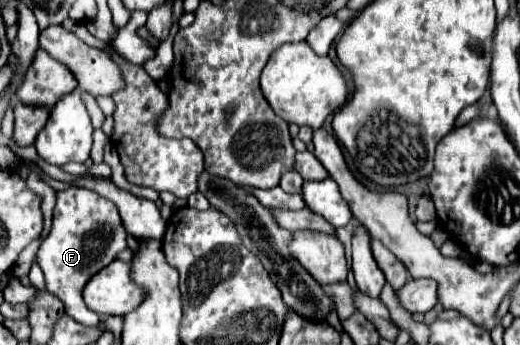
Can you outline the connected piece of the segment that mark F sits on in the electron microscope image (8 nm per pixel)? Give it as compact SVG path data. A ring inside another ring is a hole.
M70 187L56 191L52 231L42 241L36 253L36 261L44 273L46 289L64 303L66 315L82 325L98 325L100 317L86 307L82 289L92 275L112 263L114 257L126 247L126 231L122 227L116 205L94 191Z

